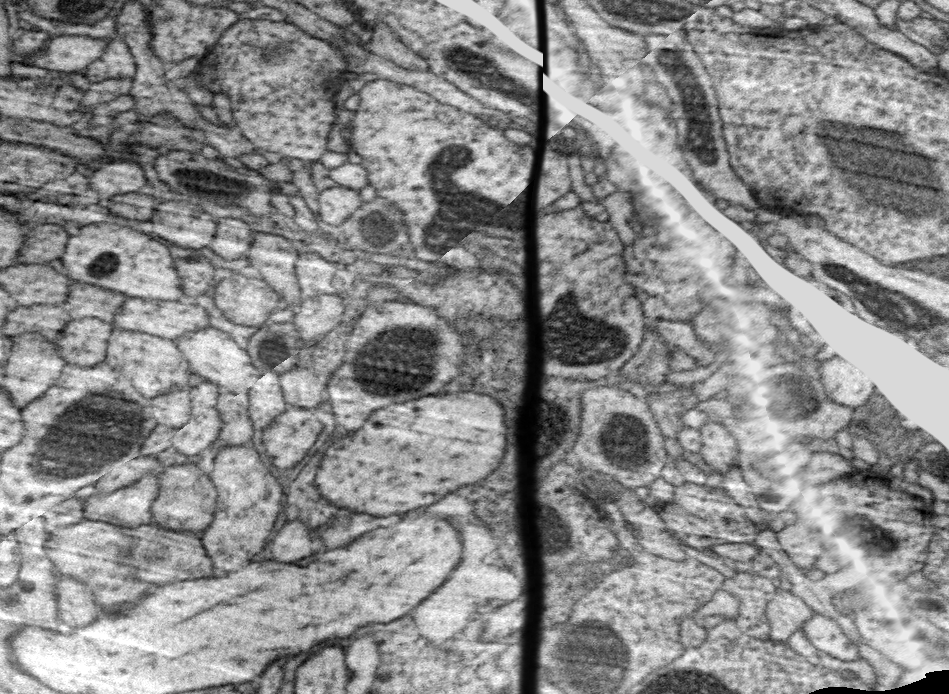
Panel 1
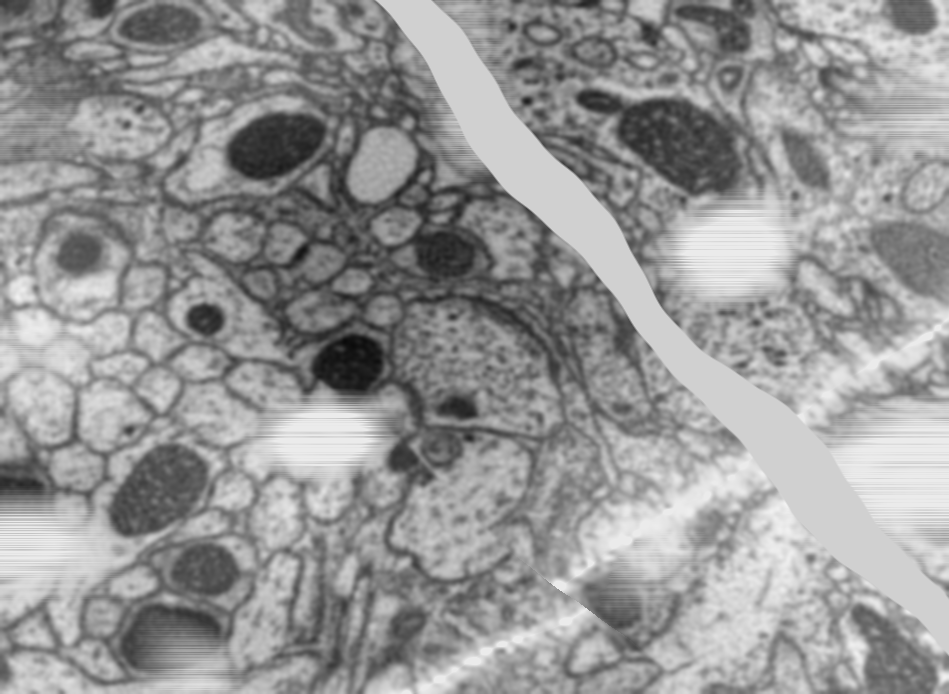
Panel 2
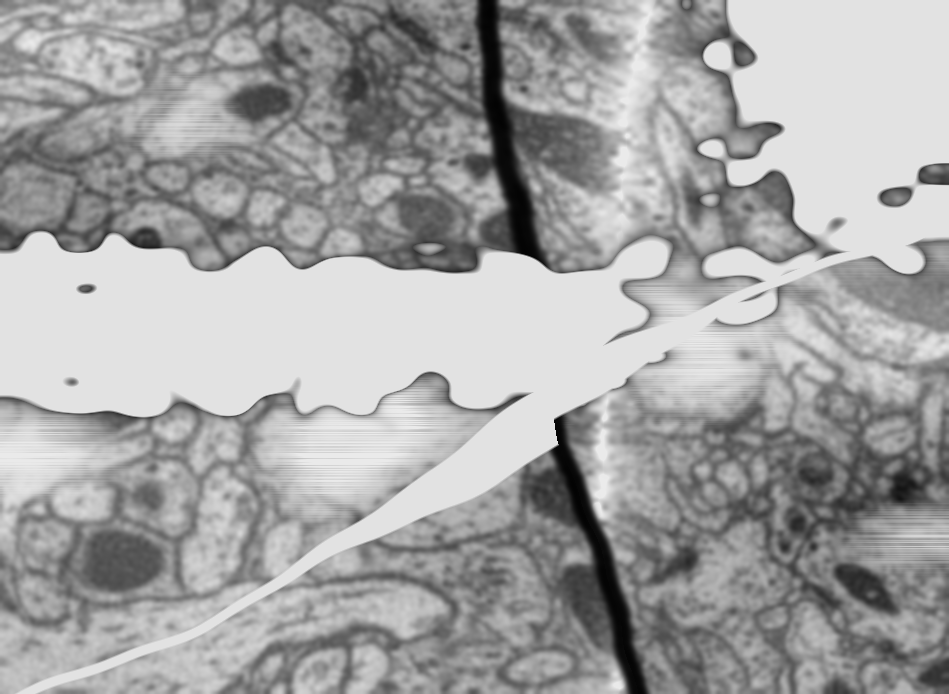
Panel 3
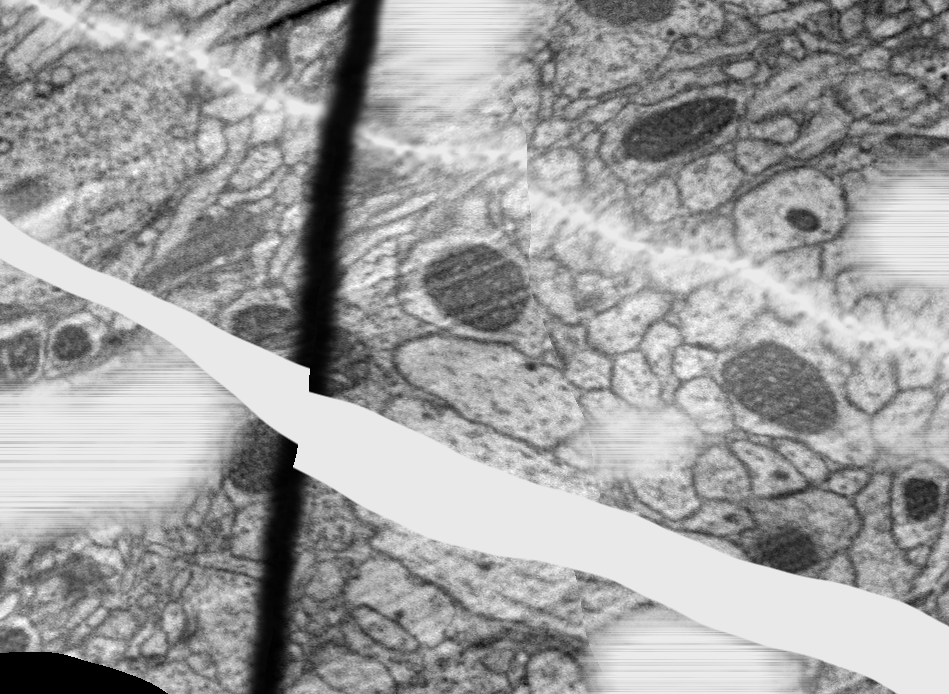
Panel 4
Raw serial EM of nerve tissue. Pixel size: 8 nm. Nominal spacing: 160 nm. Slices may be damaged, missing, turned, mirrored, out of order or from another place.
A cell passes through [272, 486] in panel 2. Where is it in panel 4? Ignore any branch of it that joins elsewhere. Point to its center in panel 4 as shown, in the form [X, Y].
[660, 341]

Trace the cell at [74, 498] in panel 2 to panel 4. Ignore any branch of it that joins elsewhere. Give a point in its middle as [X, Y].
[899, 428]

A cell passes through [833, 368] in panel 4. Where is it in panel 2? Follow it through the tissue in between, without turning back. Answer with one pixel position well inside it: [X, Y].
[151, 487]

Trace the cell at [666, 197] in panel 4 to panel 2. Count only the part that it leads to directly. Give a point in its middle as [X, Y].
[286, 241]

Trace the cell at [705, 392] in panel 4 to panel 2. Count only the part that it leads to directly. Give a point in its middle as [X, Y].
[232, 491]

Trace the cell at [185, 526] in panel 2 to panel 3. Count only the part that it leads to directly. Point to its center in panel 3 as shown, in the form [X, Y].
[122, 451]

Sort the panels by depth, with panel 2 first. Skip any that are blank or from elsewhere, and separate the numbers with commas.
2, 3, 1, 4

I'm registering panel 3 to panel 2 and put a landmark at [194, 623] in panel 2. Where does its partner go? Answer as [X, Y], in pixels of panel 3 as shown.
[128, 546]

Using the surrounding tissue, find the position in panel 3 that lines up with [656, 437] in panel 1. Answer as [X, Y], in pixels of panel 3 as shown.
[683, 500]

